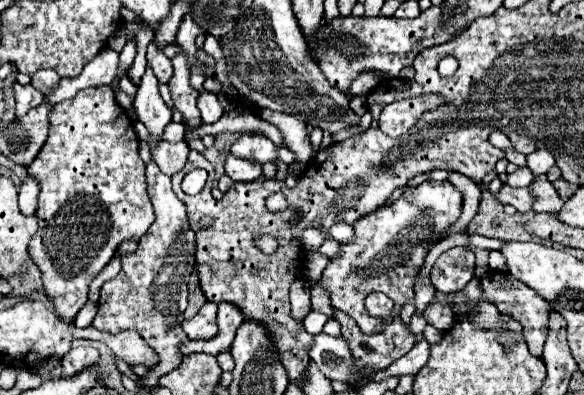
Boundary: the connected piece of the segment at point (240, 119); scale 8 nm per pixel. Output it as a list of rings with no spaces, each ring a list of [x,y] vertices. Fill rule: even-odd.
[[[238,106],[236,110],[226,112],[216,124],[212,126],[200,126],[198,130],[188,130],[186,132],[186,142],[202,138],[204,134],[222,134],[222,132],[236,132],[236,134],[248,134],[248,132],[256,132],[262,136],[268,136],[276,146],[284,146],[282,144],[282,134],[276,126],[260,120],[256,114],[248,112],[248,108]]]

